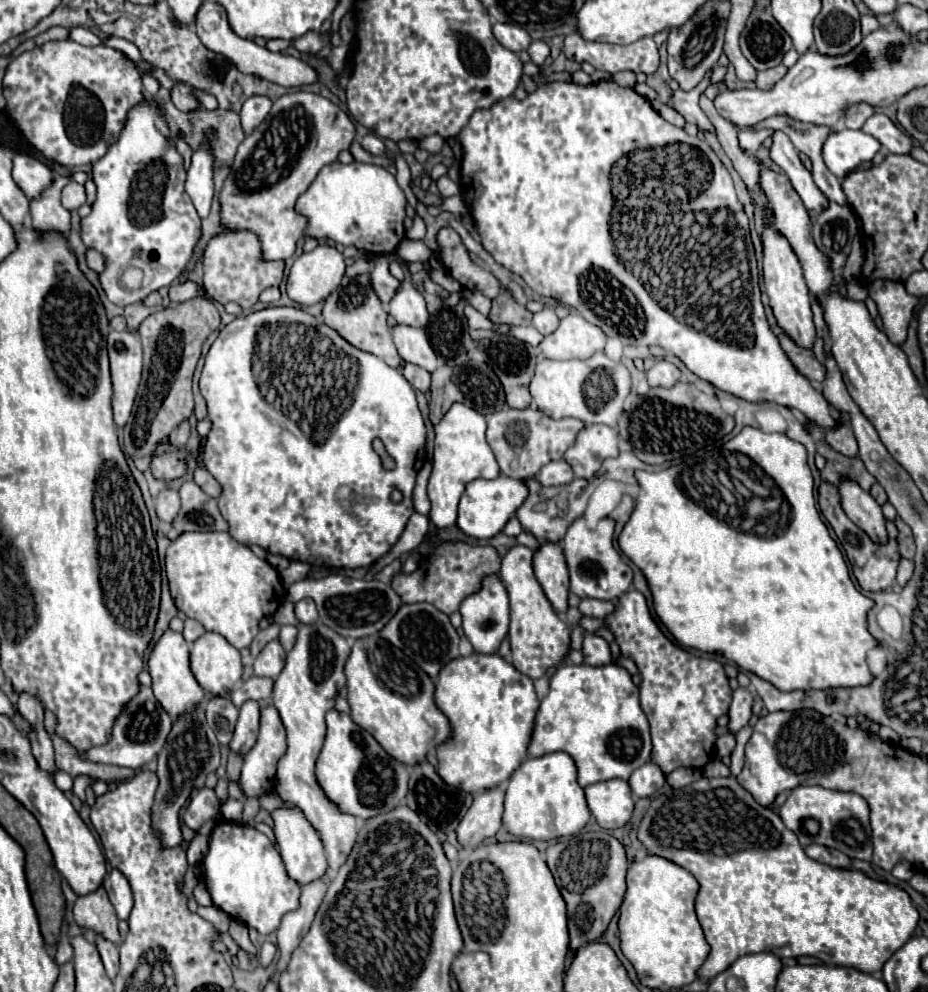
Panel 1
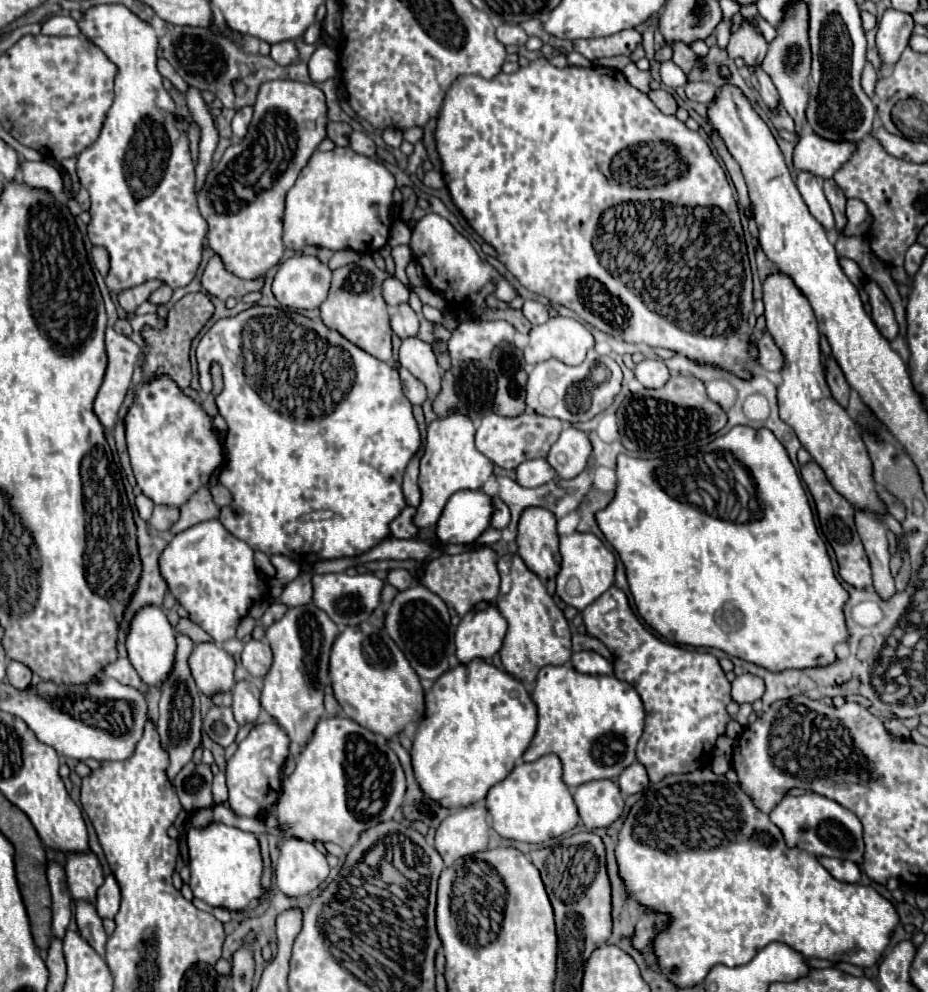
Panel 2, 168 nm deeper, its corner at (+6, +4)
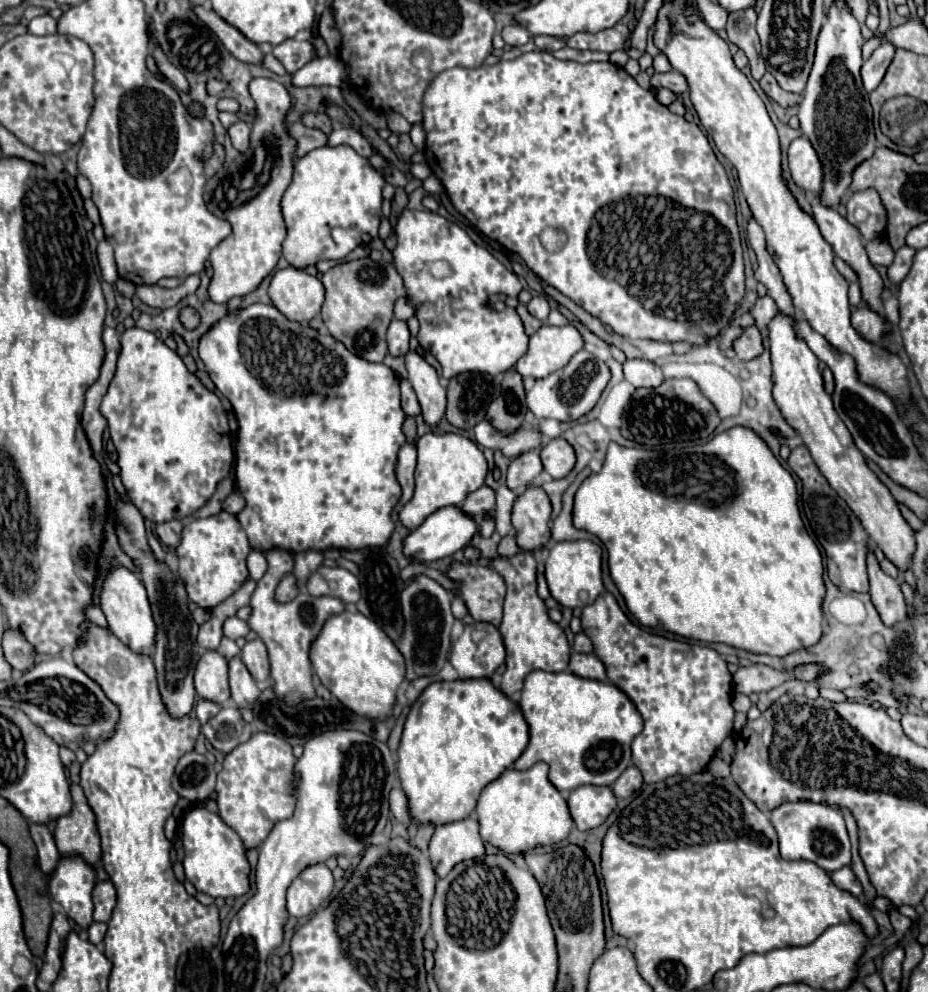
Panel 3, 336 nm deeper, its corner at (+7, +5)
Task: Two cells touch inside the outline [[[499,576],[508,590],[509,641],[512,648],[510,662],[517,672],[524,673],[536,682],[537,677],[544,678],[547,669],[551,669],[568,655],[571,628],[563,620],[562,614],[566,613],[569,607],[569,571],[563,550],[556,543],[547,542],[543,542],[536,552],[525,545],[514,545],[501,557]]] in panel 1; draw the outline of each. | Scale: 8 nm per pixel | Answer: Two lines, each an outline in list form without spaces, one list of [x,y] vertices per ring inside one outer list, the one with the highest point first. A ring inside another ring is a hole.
[[[543,542],[534,553],[533,568],[556,614],[566,613],[569,607],[569,571],[563,550],[556,543]]]
[[[514,545],[501,557],[500,580],[508,590],[510,662],[517,672],[524,673],[535,682],[544,678],[547,669],[560,663],[568,655],[571,628],[561,614],[556,614],[542,586],[535,577],[533,558],[535,551],[525,545]]]

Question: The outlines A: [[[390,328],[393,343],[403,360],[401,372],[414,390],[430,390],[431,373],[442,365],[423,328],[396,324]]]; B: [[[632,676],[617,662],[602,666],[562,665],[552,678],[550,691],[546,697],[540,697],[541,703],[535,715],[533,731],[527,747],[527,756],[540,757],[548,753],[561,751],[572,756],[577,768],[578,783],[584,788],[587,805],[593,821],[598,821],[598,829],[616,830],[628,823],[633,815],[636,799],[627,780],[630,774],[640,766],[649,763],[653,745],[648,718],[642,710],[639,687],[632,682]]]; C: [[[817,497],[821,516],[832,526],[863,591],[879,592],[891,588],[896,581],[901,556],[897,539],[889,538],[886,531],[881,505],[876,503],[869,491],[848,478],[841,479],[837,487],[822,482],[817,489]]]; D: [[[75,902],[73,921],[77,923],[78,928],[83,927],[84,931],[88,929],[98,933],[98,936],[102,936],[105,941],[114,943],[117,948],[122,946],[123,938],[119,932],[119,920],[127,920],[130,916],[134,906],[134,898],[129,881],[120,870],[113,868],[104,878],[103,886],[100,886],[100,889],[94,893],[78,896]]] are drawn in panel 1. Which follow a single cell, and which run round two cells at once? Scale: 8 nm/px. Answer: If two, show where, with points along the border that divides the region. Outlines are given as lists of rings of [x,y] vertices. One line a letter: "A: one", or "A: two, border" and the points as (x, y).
A: two, border (403, 362), (415, 363), (425, 368), (430, 374)
B: two, border (626, 780), (623, 778), (610, 778), (588, 784), (584, 788)
C: two, border (837, 487), (841, 508), (855, 524), (876, 542), (886, 542), (888, 537)
D: two, border (103, 886), (115, 910), (115, 915), (119, 919)

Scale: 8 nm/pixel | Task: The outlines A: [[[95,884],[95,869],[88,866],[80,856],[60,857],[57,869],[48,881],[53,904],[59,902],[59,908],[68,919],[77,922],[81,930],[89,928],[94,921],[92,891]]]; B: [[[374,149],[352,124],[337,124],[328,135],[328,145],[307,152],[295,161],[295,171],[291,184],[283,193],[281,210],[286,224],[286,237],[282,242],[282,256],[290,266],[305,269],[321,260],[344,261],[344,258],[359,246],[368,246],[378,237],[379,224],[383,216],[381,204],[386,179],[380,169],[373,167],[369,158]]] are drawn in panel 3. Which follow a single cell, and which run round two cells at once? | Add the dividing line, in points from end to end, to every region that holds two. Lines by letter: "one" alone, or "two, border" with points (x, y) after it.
A: one
B: two, border (328, 145), (349, 145), (368, 159)

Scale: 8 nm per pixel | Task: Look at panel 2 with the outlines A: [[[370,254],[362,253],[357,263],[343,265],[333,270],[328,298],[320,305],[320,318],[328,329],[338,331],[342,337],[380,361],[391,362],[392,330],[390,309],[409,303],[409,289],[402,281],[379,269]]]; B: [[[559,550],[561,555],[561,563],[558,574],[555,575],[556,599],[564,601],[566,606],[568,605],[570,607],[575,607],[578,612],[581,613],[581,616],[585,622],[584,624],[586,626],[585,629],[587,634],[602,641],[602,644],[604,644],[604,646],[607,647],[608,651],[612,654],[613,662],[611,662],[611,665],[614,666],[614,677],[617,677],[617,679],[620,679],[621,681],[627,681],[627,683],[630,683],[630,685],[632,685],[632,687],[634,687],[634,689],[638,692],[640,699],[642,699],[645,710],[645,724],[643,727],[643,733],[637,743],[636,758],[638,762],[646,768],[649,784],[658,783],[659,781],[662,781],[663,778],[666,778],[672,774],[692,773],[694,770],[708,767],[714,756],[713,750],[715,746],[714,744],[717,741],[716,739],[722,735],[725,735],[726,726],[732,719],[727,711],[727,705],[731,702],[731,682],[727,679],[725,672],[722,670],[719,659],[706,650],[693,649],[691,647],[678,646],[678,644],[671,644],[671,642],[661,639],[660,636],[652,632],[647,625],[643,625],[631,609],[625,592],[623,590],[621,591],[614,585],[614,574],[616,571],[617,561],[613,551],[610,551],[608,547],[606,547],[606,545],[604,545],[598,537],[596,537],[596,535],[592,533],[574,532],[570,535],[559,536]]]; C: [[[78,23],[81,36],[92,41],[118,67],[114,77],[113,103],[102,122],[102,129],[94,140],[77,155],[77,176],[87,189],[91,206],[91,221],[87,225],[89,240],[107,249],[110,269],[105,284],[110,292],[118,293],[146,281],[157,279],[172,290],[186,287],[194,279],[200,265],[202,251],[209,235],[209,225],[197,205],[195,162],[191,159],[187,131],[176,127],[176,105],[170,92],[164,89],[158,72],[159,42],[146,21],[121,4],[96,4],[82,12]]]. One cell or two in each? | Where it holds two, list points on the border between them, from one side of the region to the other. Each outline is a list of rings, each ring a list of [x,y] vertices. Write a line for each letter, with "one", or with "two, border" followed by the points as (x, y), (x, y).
A: two, border (390, 276), (382, 283), (382, 297), (390, 308)
B: two, border (613, 584), (596, 598), (580, 612)
C: one

